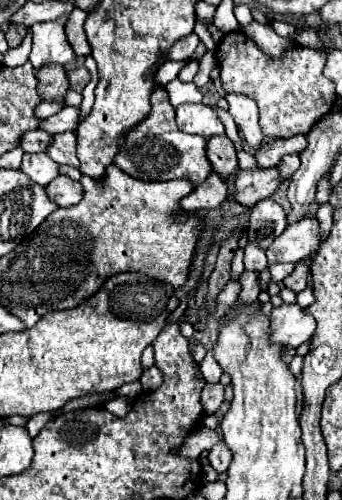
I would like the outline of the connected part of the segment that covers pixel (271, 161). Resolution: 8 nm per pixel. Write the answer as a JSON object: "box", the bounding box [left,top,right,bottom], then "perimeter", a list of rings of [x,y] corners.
{"box":[255,135,305,169],"perimeter":[[[293,135],[291,139],[277,139],[273,143],[263,143],[255,153],[259,169],[277,167],[281,157],[287,153],[301,153],[305,151],[305,135]]]}

